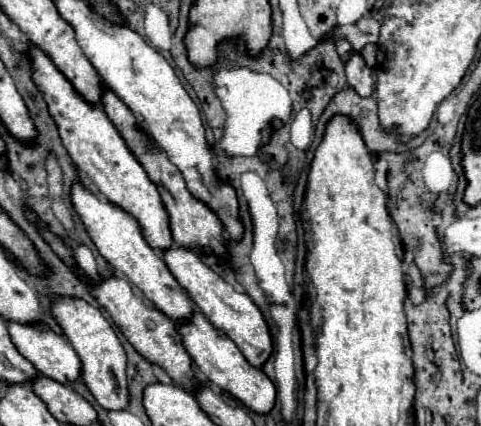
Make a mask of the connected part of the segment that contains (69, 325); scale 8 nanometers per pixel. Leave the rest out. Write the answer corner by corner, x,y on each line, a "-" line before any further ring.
58,298
52,302
52,314
62,326
66,338
82,360
82,378
104,410
126,410
130,402
126,380
126,352
102,312
84,300

